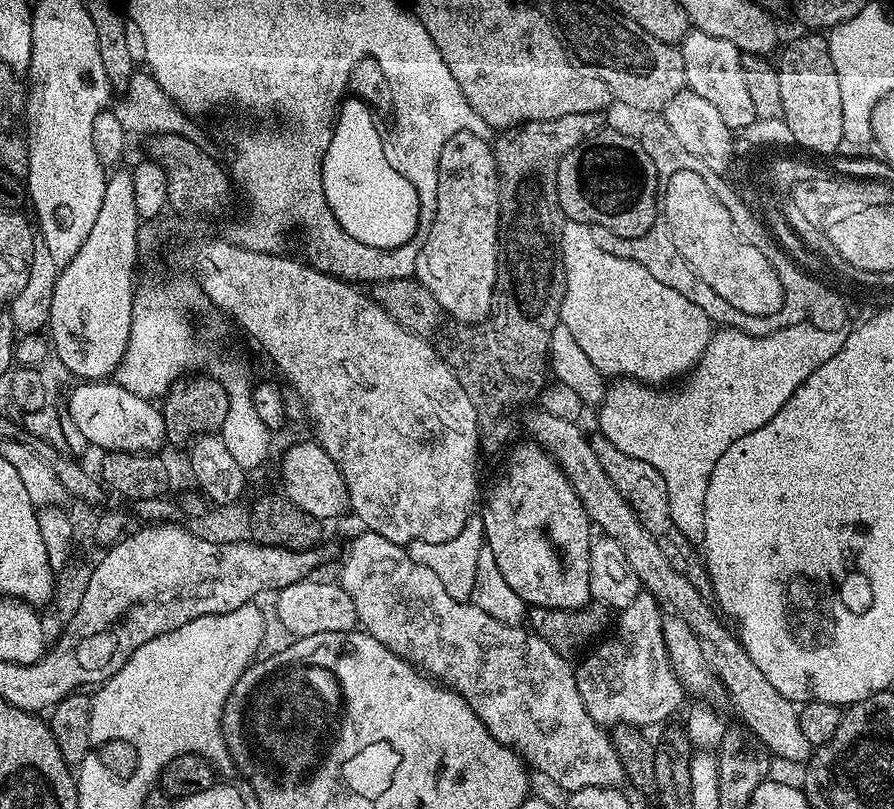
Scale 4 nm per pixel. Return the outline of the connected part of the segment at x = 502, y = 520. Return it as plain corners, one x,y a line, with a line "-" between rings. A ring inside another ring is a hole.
527,443
507,453
504,473
497,478
482,509
486,547
494,554
498,570
502,570
502,578
506,578
510,590
521,596
525,604
537,608
580,608
592,600
590,546
594,525
588,519
574,486
560,468
559,461
543,445

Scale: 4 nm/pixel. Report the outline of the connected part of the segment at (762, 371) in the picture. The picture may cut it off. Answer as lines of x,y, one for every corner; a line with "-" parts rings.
811,323
785,326
765,336
751,336
737,328
721,327
706,346
702,358
687,377
688,385
681,392
664,392
668,390
655,390
636,382
613,383
616,385
605,391
604,400
598,406
600,428
616,452
630,454
630,458
638,458
662,474
674,526
678,526
692,544
699,545
706,534
706,486
710,486
710,474
714,474
718,458
722,458
738,438
758,430
758,426
766,426
766,422
786,406
790,394
794,394
822,362
834,358
834,354
842,350
847,337
844,328
822,330

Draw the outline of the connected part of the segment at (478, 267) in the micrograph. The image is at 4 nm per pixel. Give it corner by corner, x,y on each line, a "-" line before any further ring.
459,132
454,134
446,142
446,146
442,146
442,154
438,158
438,190
436,191
436,213
434,214
434,222
430,226
430,234
426,238
426,242
422,246
422,250
416,259
415,279
419,280
422,286
426,286
426,290
430,290
430,294
434,294
434,298
438,298
438,302
448,313
451,319
461,324
482,324
491,317
494,311
494,303
492,304
492,295
498,292
498,249
500,246
500,175
496,169
496,153
493,145
489,143
485,137
476,136
473,132

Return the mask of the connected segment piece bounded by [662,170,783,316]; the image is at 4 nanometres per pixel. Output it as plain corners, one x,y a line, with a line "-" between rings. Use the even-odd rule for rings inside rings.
679,170
662,184
662,220
668,223
666,236
676,247
675,255
692,267
698,279
706,282
718,298
726,298
734,310
747,316
763,316
780,304
782,286
768,268
760,253
744,250
733,235
736,228
730,210
718,202
714,190
706,186
702,174
694,170

